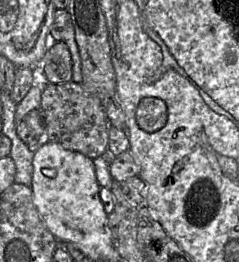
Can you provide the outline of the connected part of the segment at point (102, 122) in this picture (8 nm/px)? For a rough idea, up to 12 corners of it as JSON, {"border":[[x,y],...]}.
{"border":[[47,83],[39,109],[48,141],[92,160],[108,156],[99,97]]}

